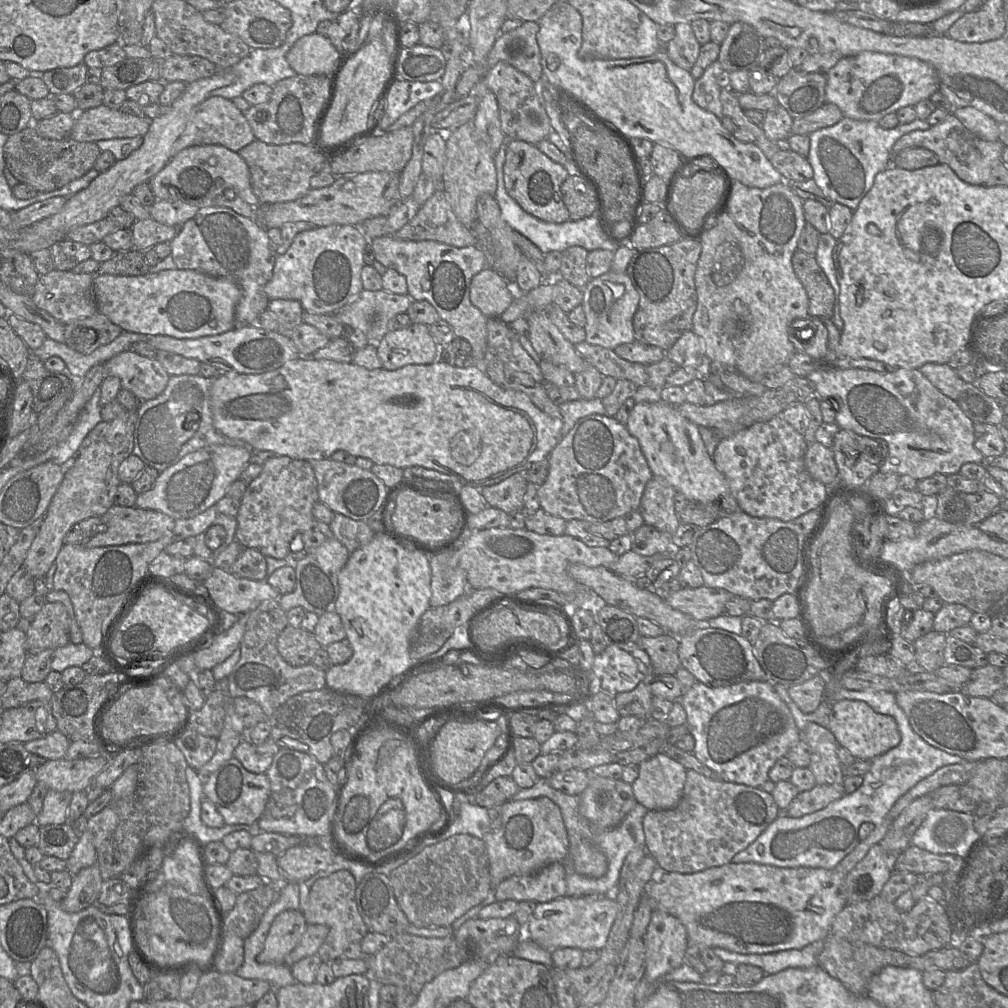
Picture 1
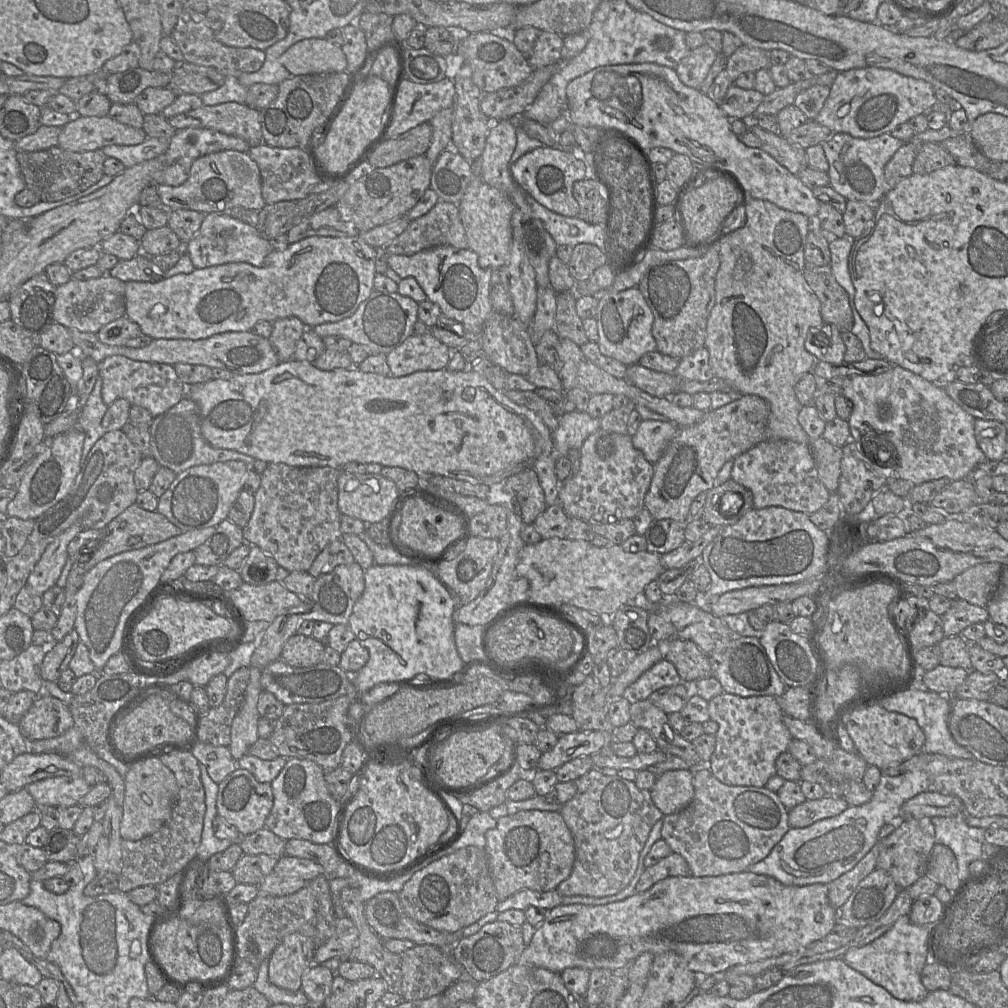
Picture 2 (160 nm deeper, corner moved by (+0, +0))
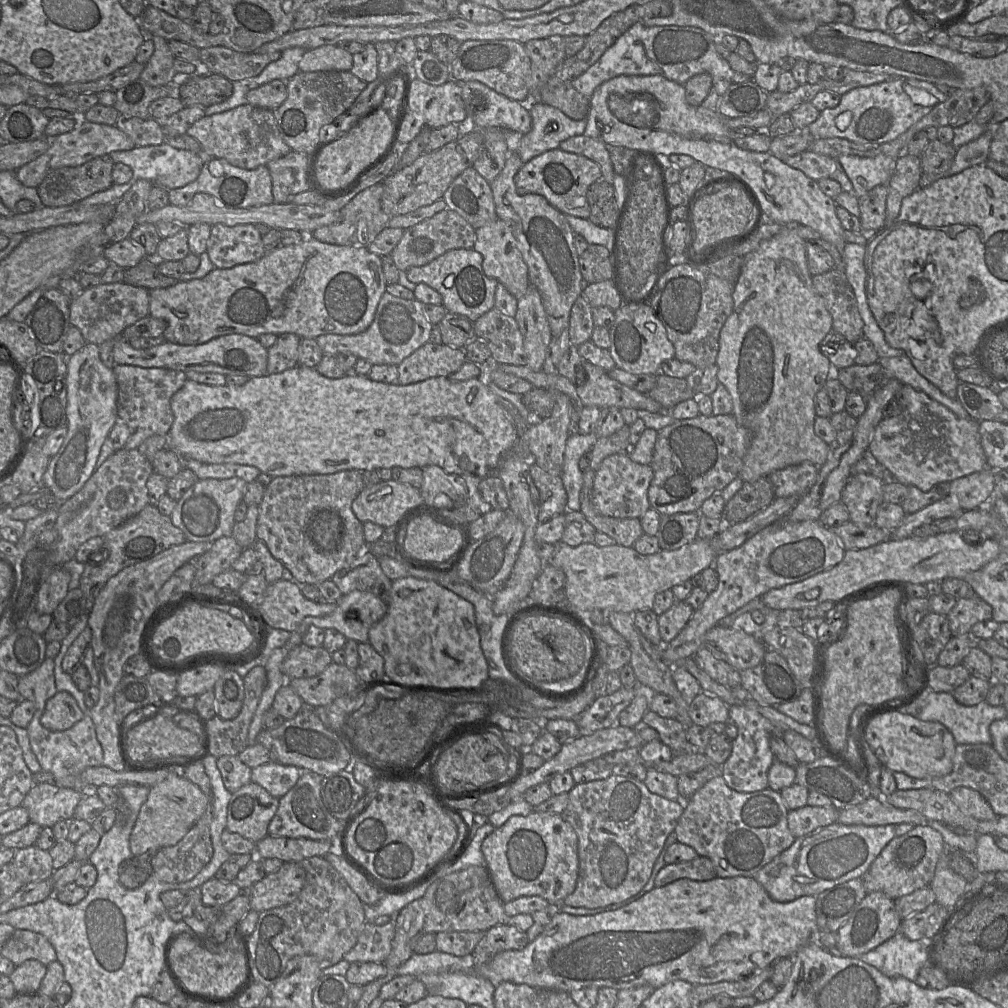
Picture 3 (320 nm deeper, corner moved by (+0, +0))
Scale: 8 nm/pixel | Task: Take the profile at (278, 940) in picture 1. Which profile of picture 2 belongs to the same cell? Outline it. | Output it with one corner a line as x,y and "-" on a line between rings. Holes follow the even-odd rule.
298,933
286,936
268,958
269,982
290,992
301,990
303,973
314,965
314,951
309,937

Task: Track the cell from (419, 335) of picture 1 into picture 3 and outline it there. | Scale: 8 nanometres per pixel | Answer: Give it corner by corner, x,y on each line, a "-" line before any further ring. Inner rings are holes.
427,342
397,365
399,385
413,384
438,376
448,377
466,361
464,348

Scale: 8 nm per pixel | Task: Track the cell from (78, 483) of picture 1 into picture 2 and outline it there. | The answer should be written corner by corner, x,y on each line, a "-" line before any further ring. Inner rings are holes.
72,525
45,549
40,560
27,579
27,588
42,596
49,588
56,585
68,559
68,544
83,531
79,525

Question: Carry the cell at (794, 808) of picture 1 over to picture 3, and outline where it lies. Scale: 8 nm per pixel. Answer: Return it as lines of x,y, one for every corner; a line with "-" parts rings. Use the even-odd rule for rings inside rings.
806,805
788,812
788,828
795,838
799,838
822,827
836,823
839,813
840,810
833,805

